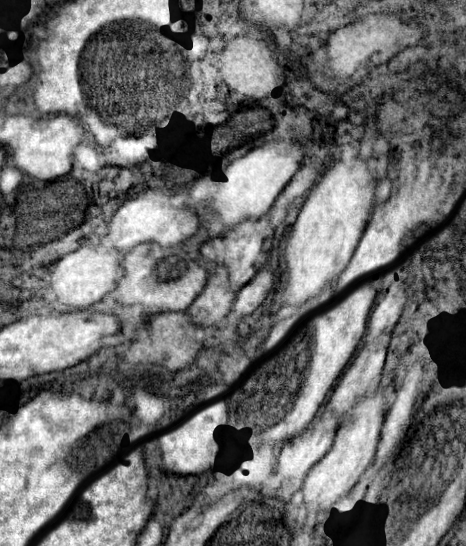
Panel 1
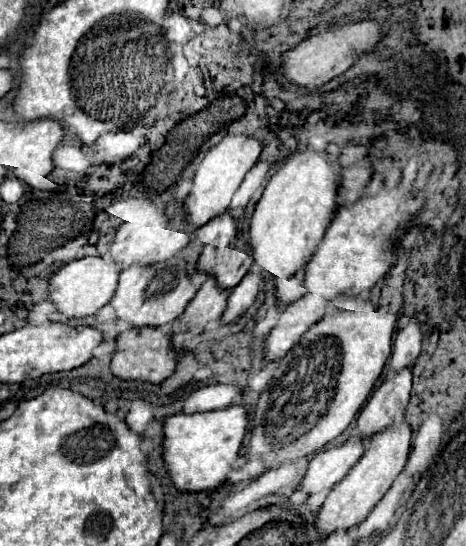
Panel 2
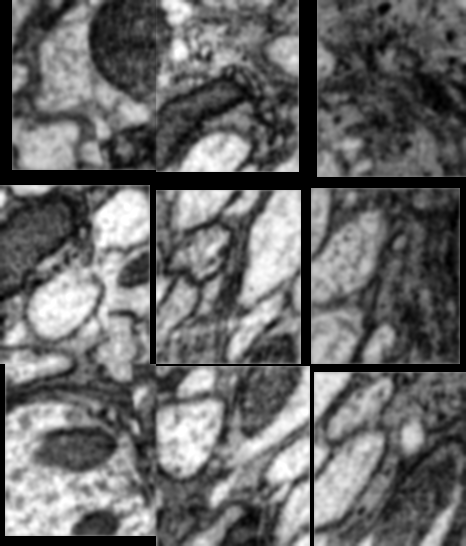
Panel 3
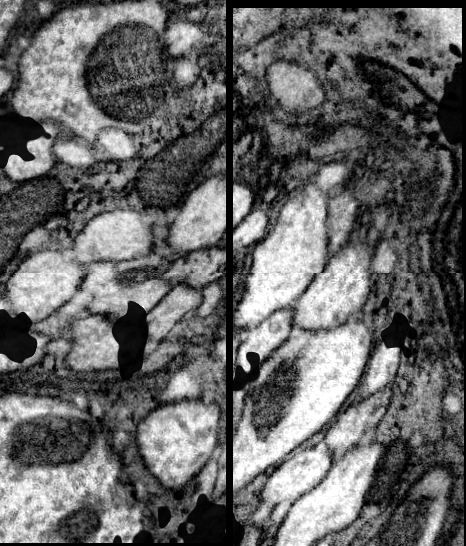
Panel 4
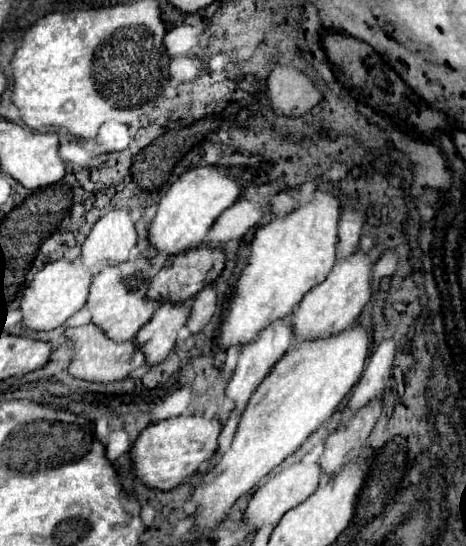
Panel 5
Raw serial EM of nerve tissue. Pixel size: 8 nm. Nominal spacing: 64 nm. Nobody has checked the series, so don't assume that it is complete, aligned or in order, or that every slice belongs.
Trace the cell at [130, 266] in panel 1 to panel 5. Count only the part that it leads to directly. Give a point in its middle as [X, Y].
[117, 298]

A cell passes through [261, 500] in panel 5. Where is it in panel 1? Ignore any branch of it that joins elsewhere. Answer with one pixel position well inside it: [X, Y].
[296, 459]

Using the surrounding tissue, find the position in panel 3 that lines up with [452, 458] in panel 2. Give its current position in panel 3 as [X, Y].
[433, 451]

